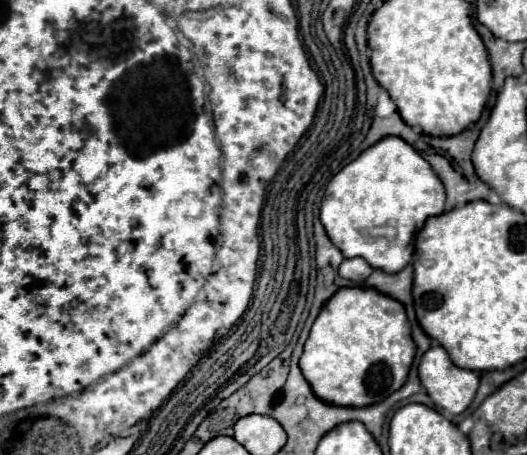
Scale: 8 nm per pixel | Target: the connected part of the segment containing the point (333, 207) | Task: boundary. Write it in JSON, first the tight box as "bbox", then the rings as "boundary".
{"bbox":[320,137,444,273],"boundary":[[[384,137],[366,151],[360,153],[358,159],[348,163],[342,171],[338,171],[326,187],[320,221],[330,237],[330,241],[342,251],[344,257],[362,257],[374,269],[382,269],[386,273],[396,273],[404,269],[412,261],[414,253],[414,237],[422,229],[424,221],[432,215],[444,213],[444,185],[430,167],[430,163],[416,153],[404,139],[400,137]]]}

